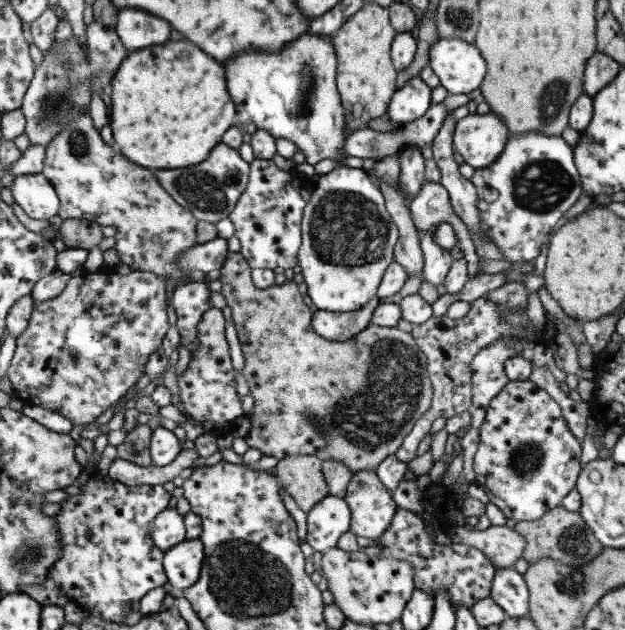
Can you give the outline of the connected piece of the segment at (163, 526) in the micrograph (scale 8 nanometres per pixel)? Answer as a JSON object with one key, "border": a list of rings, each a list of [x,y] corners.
{"border":[[[167,508],[159,513],[152,523],[152,536],[157,547],[168,552],[177,544],[188,539],[188,528],[185,525],[185,516],[176,508]]]}

